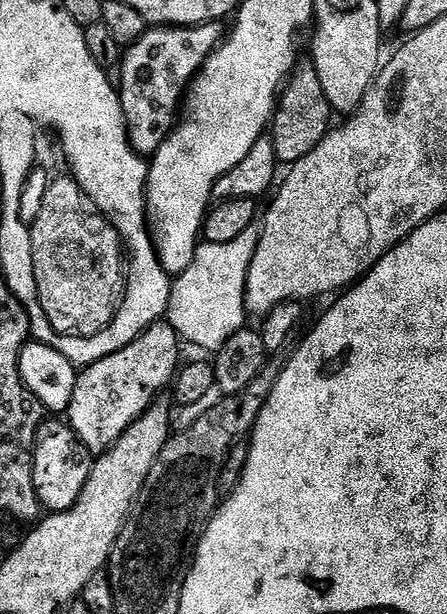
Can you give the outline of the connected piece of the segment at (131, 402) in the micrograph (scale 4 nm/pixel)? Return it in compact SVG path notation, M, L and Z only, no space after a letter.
M162 319L147 327L139 339L115 351L115 355L107 355L107 359L99 359L99 363L86 365L78 372L67 423L75 435L79 435L90 454L106 453L127 431L127 427L138 421L153 406L154 401L164 394L161 392L170 388L183 361L181 349L181 338L168 320Z

